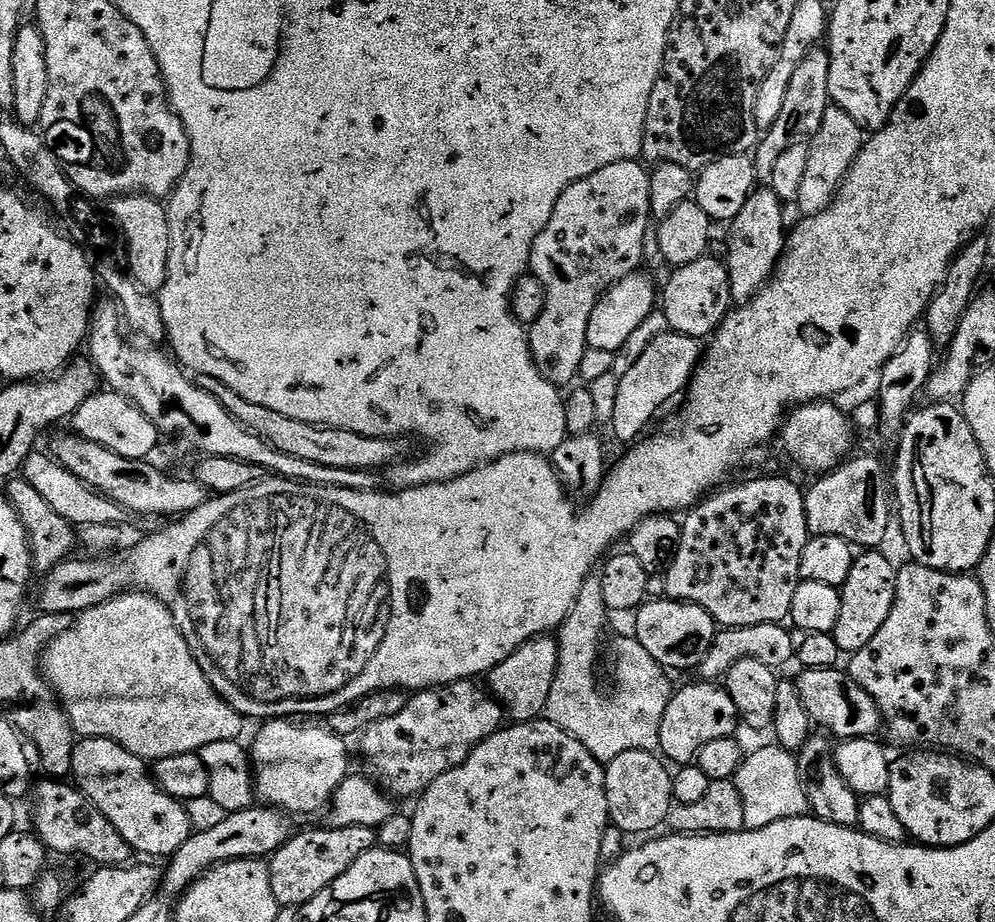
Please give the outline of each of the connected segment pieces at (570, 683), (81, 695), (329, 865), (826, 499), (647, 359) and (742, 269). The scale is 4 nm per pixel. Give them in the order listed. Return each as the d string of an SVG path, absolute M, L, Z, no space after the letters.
M593 574L584 581L578 602L574 602L574 610L570 610L566 622L558 629L558 674L554 674L554 686L550 686L550 698L546 698L543 715L543 719L554 722L554 726L566 730L566 734L582 742L582 746L586 746L586 750L590 750L590 754L594 754L594 758L605 766L618 758L618 754L626 754L626 750L656 752L659 749L662 718L674 691L674 684L668 681L669 673L662 670L659 662L635 638L622 641L616 652L616 681L612 684L612 693L607 696L600 689L596 667L600 664L600 643L604 640L604 627L608 619L610 613L602 598L602 582L599 575Z
M125 592L123 596L116 596L113 600L108 600L105 604L94 606L90 610L79 613L72 621L72 628L66 630L56 639L53 644L49 644L48 651L42 657L42 671L49 684L52 685L59 701L64 705L72 729L81 737L87 738L97 736L118 742L130 754L142 758L146 762L155 762L162 758L170 758L174 754L186 754L187 752L199 753L202 746L210 746L210 742L226 742L227 740L240 740L245 717L235 712L224 699L212 689L212 684L206 678L202 666L194 658L186 638L178 630L174 622L172 612L158 598L148 595L147 592Z
M346 826L345 828L312 828L309 832L293 835L277 852L272 853L268 869L272 875L274 898L282 906L303 906L309 904L326 886L330 886L362 854L377 847L377 829L366 826Z
M853 455L844 461L835 472L825 472L817 484L807 485L804 493L806 522L812 536L837 536L849 540L864 550L876 550L888 536L888 523L894 520L894 496L890 491L890 472L876 456Z
M671 330L663 331L658 333L637 354L636 361L625 372L619 373L618 399L614 402L614 414L610 421L610 427L612 427L613 434L624 443L624 446L631 445L641 435L639 432L655 418L656 411L667 400L674 399L676 395L679 397L690 383L688 352L684 349L686 346L689 347L688 337Z
M760 186L752 193L746 206L742 206L742 210L738 210L738 214L731 220L732 237L728 240L726 263L733 301L751 300L771 280L786 243L786 227L780 208L781 201L773 197L771 187Z

